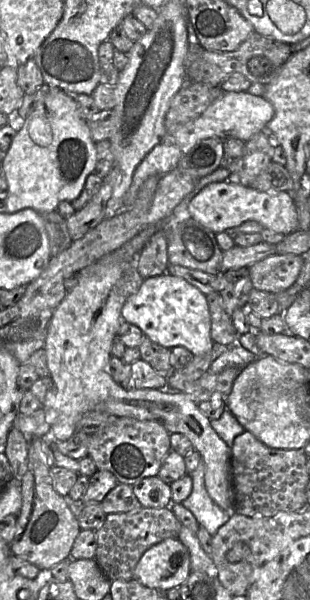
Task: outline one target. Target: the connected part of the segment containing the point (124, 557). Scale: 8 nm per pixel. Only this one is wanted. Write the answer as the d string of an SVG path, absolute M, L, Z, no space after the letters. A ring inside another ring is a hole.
M140 507L127 513L109 514L104 524L95 530L97 548L94 560L109 580L134 580L134 571L142 555L165 539L178 538L181 526L170 508Z

